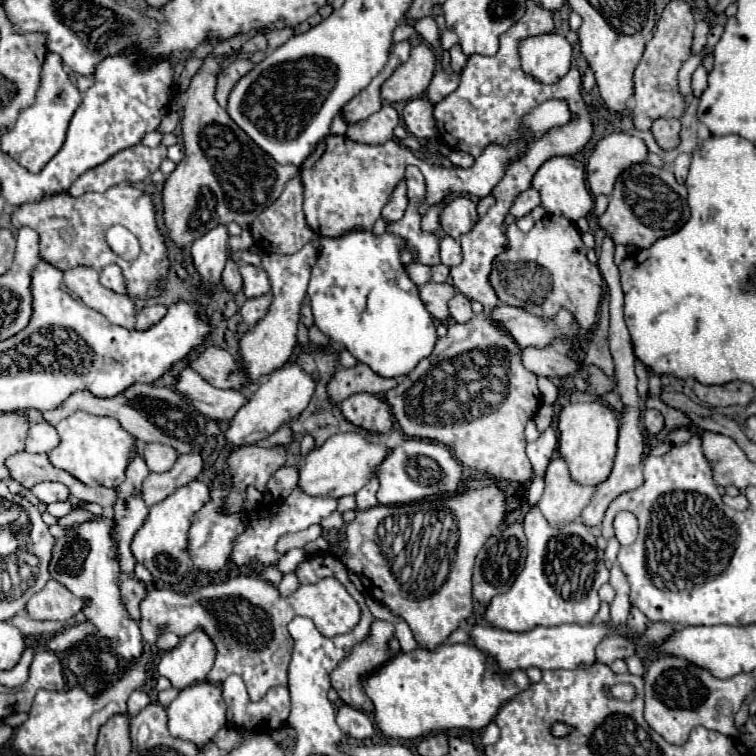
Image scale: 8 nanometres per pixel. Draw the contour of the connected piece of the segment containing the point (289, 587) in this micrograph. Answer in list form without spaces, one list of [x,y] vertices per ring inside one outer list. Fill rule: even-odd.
[[[285,574],[283,580],[281,580],[281,584],[277,586],[277,590],[279,590],[281,596],[289,596],[289,594],[293,594],[297,588],[299,588],[299,582],[297,582],[295,574]]]

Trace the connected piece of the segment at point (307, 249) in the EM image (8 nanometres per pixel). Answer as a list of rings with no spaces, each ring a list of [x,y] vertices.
[[[305,244],[299,252],[291,256],[279,256],[279,254],[263,256],[263,270],[267,272],[271,280],[273,302],[269,306],[269,312],[253,328],[249,328],[239,340],[241,364],[245,364],[245,372],[249,372],[253,380],[259,380],[261,376],[277,368],[283,368],[289,356],[293,354],[293,348],[297,346],[299,308],[305,298],[305,292],[309,286],[309,272],[313,270],[315,262],[317,262],[317,250],[313,248],[313,244]]]

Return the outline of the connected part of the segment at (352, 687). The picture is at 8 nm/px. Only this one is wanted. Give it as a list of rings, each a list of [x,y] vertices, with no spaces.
[[[377,620],[373,622],[371,626],[371,636],[367,640],[363,640],[361,644],[357,644],[349,656],[349,660],[343,660],[333,672],[331,672],[331,686],[337,690],[339,698],[345,700],[345,704],[357,708],[357,710],[363,710],[363,712],[371,712],[373,710],[373,704],[371,700],[367,698],[367,694],[363,692],[361,688],[361,678],[367,676],[371,670],[375,670],[379,664],[383,664],[387,658],[389,658],[389,652],[387,652],[387,642],[393,638],[395,634],[395,628],[391,622],[385,622],[385,620]]]

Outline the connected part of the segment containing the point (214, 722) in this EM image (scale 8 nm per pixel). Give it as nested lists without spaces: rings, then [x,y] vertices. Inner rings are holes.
[[[211,682],[191,684],[189,688],[183,688],[179,696],[169,704],[167,714],[169,714],[169,732],[173,736],[189,740],[199,748],[203,748],[207,742],[215,738],[219,728],[225,726],[225,704],[223,704],[221,688]]]

